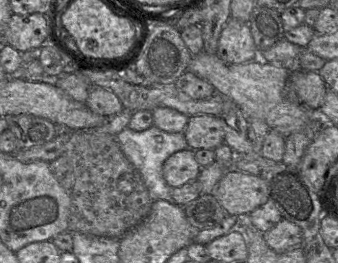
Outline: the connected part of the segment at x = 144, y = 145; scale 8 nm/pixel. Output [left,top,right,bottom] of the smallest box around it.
[117,125,188,203]

